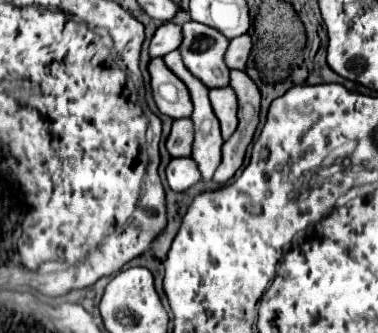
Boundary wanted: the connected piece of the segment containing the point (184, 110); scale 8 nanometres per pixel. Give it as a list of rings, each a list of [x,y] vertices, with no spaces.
[[[154,58],[150,62],[150,76],[152,76],[152,94],[158,110],[170,118],[188,118],[194,110],[186,84],[174,76],[162,64],[162,58]]]

